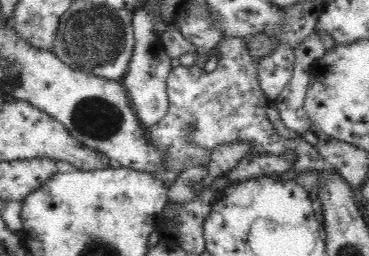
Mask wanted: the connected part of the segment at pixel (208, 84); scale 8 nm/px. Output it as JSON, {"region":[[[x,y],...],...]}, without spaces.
{"region":[[[222,37],[222,40],[217,44],[220,58],[217,60],[217,67],[214,72],[206,73],[206,70],[198,67],[196,63],[194,63],[192,66],[183,66],[179,65],[173,68],[172,72],[170,72],[170,76],[168,76],[167,81],[167,95],[169,98],[169,107],[166,113],[166,116],[162,118],[162,120],[158,120],[156,124],[153,124],[150,126],[149,132],[150,132],[150,139],[151,143],[155,146],[155,148],[161,148],[163,150],[163,162],[165,162],[165,166],[167,166],[167,170],[172,170],[172,172],[176,172],[176,174],[180,174],[184,168],[190,168],[190,166],[203,166],[204,168],[208,168],[208,164],[210,164],[210,160],[212,158],[210,157],[210,154],[212,154],[212,150],[216,148],[216,146],[224,146],[224,144],[234,144],[234,142],[249,142],[252,144],[251,146],[251,156],[264,156],[264,154],[273,154],[273,156],[280,157],[283,155],[288,156],[289,160],[289,172],[287,175],[289,175],[293,180],[295,180],[298,184],[301,184],[305,190],[308,191],[308,194],[310,195],[310,200],[312,200],[315,204],[316,209],[316,220],[319,221],[321,224],[321,234],[324,236],[324,209],[322,209],[322,205],[320,205],[320,201],[318,201],[318,175],[320,172],[335,172],[336,174],[339,174],[338,170],[336,170],[336,166],[330,164],[327,160],[324,160],[322,158],[322,155],[312,146],[312,144],[308,143],[302,136],[298,136],[295,139],[286,139],[280,134],[276,133],[276,129],[274,129],[274,126],[270,123],[270,120],[268,119],[268,116],[266,115],[266,108],[269,107],[271,104],[271,101],[267,98],[265,92],[260,88],[259,82],[258,82],[258,69],[257,69],[257,61],[250,55],[250,52],[248,51],[248,47],[246,47],[246,42],[241,40],[241,38],[230,38],[230,37]]]}

